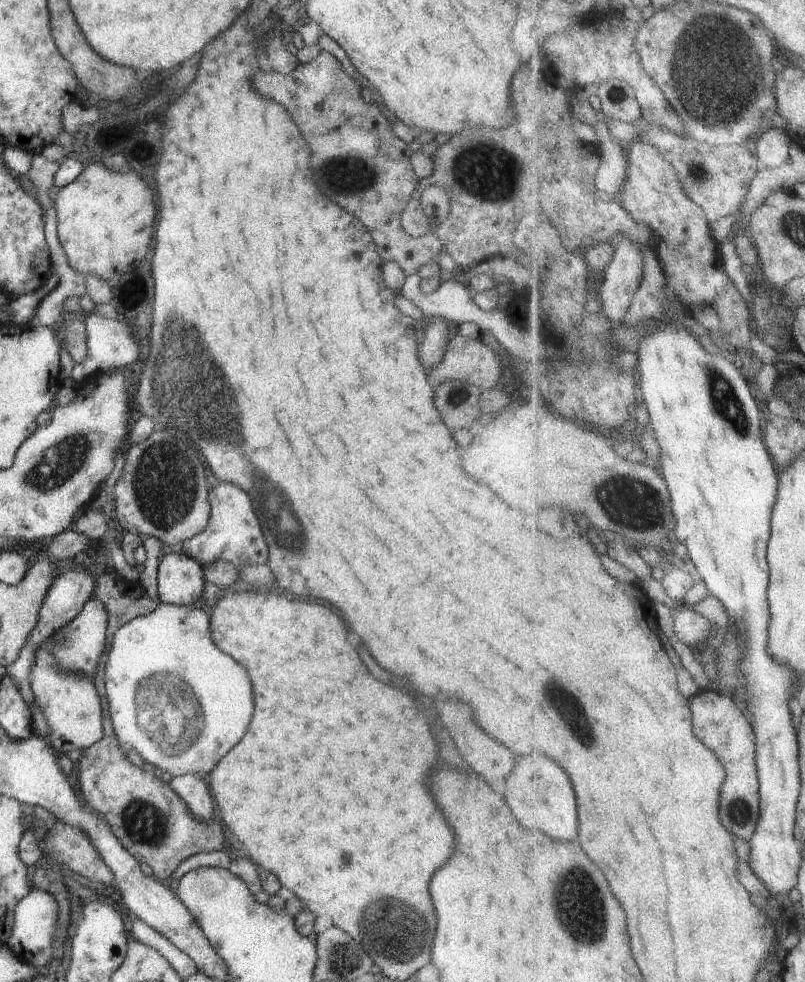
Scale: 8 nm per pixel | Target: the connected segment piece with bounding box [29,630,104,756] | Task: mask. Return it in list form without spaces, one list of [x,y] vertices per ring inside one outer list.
[[[58,630],[38,646],[38,650],[35,653],[35,662],[30,670],[29,680],[35,703],[38,704],[40,712],[44,714],[44,718],[46,718],[46,722],[50,726],[50,734],[44,740],[57,756],[61,756],[67,752],[72,752],[72,750],[84,751],[94,746],[94,744],[102,740],[104,734],[101,702],[98,692],[96,692],[95,684],[86,676],[72,674],[72,670],[62,672],[56,666],[56,660],[52,656],[52,648],[54,648],[52,638],[54,638],[56,632]]]

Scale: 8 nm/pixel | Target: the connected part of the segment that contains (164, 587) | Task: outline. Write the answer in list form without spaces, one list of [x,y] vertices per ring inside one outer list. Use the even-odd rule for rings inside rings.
[[[182,550],[164,555],[158,563],[157,586],[154,589],[158,600],[176,606],[190,606],[203,596],[205,577],[203,568],[194,558],[184,554]]]

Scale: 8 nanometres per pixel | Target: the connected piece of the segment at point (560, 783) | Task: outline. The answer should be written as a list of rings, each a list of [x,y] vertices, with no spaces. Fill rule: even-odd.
[[[548,756],[518,758],[510,778],[506,780],[506,788],[506,802],[514,818],[528,830],[546,830],[546,834],[556,840],[576,840],[580,836],[576,790],[572,778],[556,760]]]

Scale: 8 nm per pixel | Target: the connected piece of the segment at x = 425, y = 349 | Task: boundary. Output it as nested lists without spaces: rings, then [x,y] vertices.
[[[441,318],[426,321],[423,340],[419,343],[420,354],[418,354],[418,360],[426,374],[430,374],[432,368],[436,368],[442,362],[450,339],[449,332],[448,323]]]

